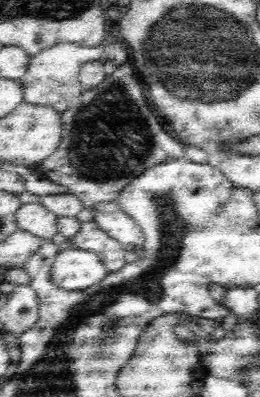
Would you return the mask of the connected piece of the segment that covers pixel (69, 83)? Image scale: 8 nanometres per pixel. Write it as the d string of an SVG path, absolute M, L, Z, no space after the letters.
M59 43L49 47L41 54L35 55L29 62L26 75L21 79L25 103L33 103L53 107L59 114L78 106L84 87L80 85L81 69L89 62L103 59L105 49L98 47L82 47L75 43Z

